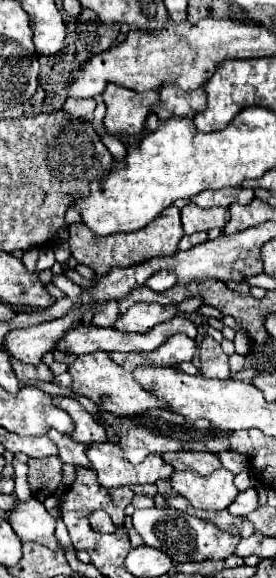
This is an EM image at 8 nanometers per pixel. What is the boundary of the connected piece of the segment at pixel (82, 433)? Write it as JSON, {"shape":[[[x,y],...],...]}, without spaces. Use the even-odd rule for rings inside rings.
{"shape":[[[54,396],[52,400],[58,408],[68,412],[72,422],[74,422],[74,430],[70,434],[72,440],[82,442],[82,444],[92,444],[92,442],[104,442],[106,440],[104,428],[90,416],[90,412],[86,412],[86,408],[78,400],[68,398],[68,396]]]}

